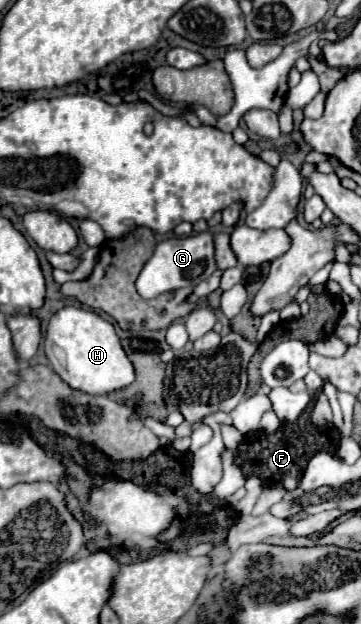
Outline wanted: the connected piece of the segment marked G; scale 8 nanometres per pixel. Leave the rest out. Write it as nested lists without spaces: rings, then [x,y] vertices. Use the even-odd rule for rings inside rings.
[[[201,232],[195,236],[185,238],[167,238],[155,246],[155,252],[151,260],[145,264],[137,278],[137,292],[143,298],[155,298],[163,292],[185,288],[185,286],[197,286],[201,280],[207,280],[217,270],[215,264],[215,244],[213,244],[213,232]]]

